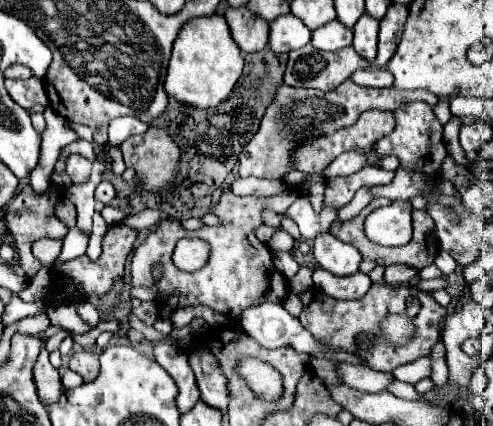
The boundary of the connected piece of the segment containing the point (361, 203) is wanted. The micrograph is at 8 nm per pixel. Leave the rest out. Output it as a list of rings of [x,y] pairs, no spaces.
[[[368,187],[360,189],[360,191],[354,195],[354,199],[338,211],[336,221],[348,221],[348,219],[356,217],[356,215],[370,203],[370,199],[372,199],[372,197],[370,197],[370,193],[368,193]]]

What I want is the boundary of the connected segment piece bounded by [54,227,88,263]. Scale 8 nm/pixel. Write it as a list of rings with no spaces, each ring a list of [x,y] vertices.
[[[76,227],[68,231],[68,235],[64,237],[64,247],[62,247],[62,253],[58,255],[58,259],[54,263],[62,263],[62,261],[70,261],[70,259],[76,259],[80,255],[84,255],[86,251],[86,245],[88,245],[88,237],[84,233],[80,233]]]

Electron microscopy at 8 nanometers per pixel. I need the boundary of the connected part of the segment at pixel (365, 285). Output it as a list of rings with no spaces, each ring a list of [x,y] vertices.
[[[318,269],[314,273],[314,285],[334,299],[362,299],[370,289],[372,281],[362,271],[348,277],[338,277],[338,275],[332,275],[330,271]]]

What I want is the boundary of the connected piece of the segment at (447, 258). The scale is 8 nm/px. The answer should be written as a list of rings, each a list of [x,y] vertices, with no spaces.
[[[440,250],[435,257],[434,263],[445,275],[449,275],[456,268],[456,261],[453,257],[444,250]]]

